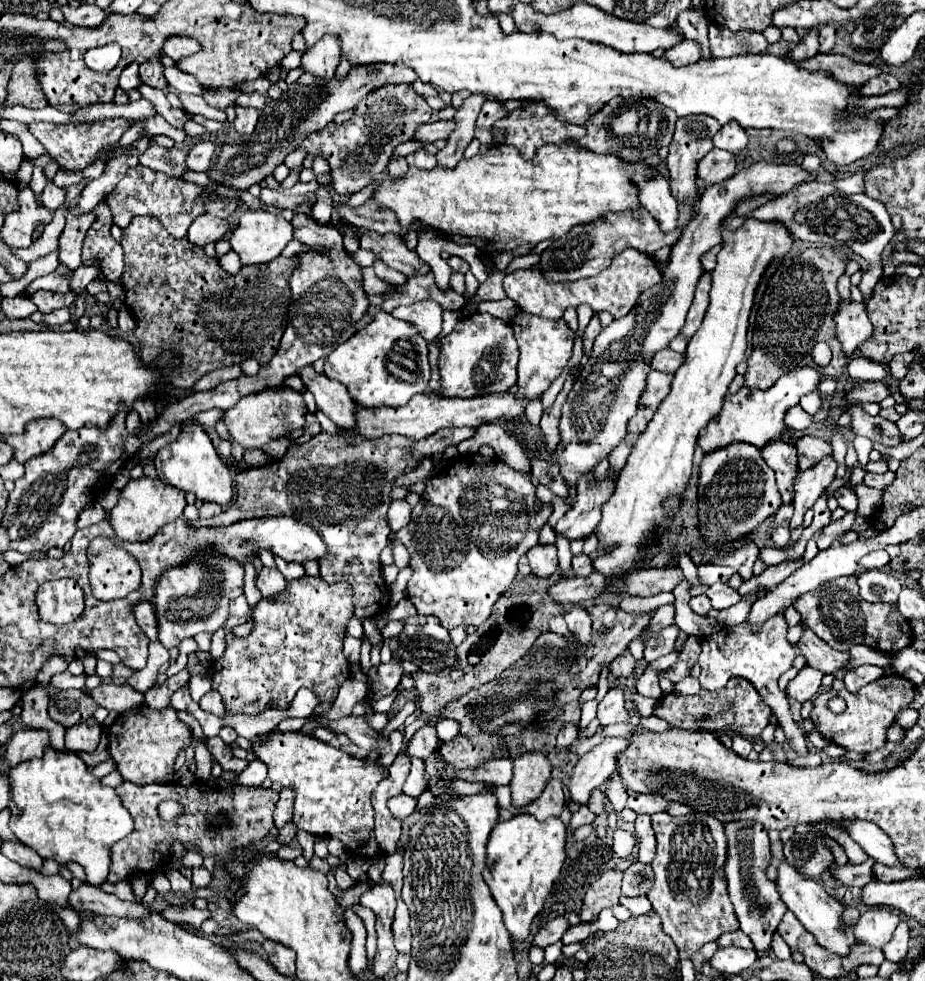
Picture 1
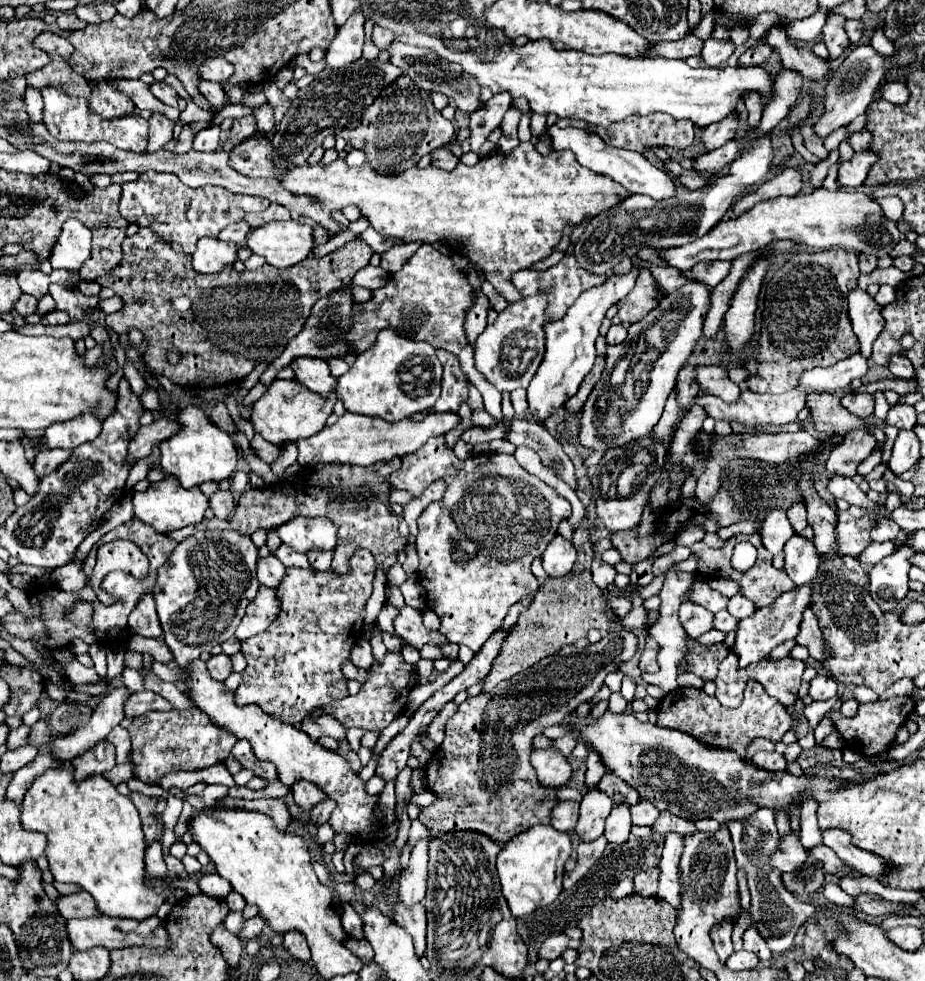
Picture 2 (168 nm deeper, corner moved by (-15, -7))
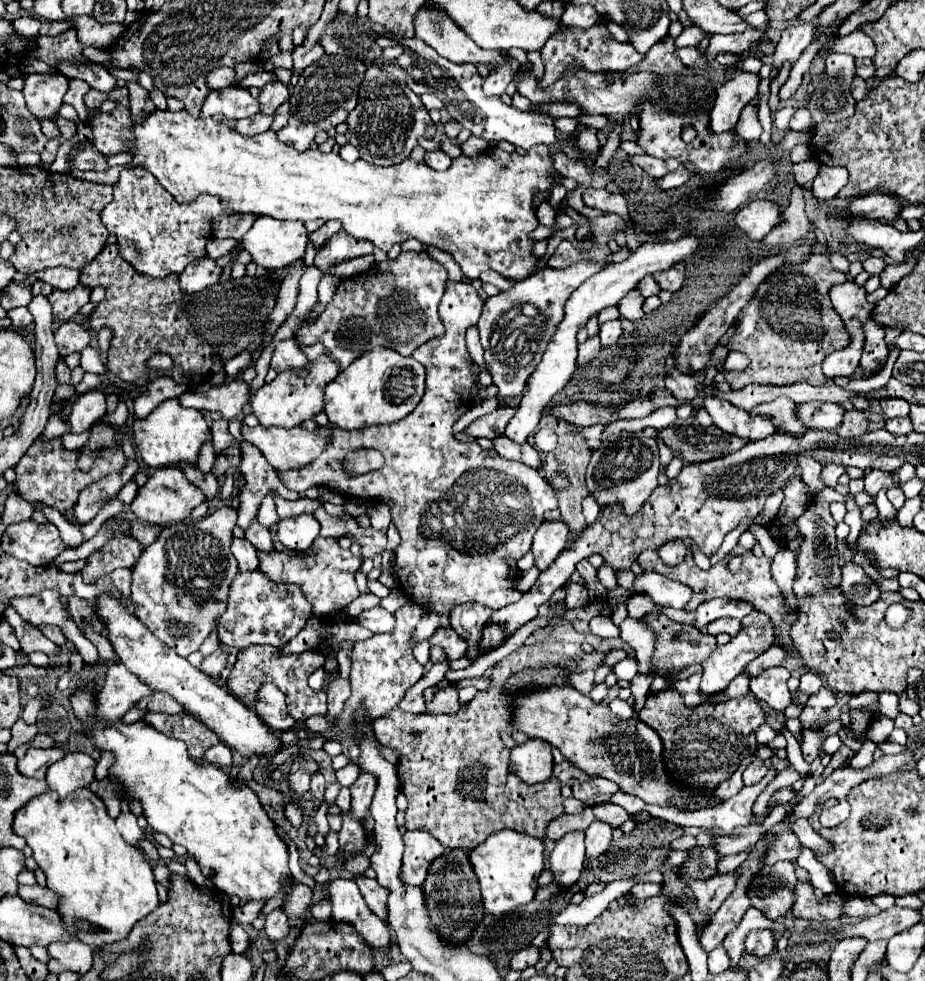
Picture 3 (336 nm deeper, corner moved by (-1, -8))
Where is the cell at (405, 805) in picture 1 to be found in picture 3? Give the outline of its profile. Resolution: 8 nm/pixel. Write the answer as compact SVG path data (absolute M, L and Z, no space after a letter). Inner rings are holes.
M414 830L414 832L406 832L404 834L404 858L402 858L402 868L400 868L400 876L402 880L406 880L406 884L414 884L420 886L426 878L428 866L432 864L434 858L442 856L444 846L434 840L434 836L430 836L428 832L422 830Z

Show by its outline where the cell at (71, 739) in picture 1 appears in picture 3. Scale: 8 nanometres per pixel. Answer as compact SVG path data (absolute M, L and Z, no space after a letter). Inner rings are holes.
M68 752L62 760L54 762L46 772L46 782L66 798L70 792L86 788L94 780L96 760L84 752Z

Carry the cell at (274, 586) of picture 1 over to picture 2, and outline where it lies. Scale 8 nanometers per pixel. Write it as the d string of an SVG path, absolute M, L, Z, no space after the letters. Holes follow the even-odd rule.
M268 555L268 557L258 559L256 571L258 571L258 581L262 585L276 589L276 583L280 583L280 579L284 577L286 567L274 555Z

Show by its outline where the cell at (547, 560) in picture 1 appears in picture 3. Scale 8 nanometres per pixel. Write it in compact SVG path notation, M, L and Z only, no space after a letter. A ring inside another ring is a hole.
M562 520L544 522L534 534L534 542L532 542L532 554L536 558L536 568L544 572L558 558L558 554L566 548L566 544L568 544L566 524L562 524Z

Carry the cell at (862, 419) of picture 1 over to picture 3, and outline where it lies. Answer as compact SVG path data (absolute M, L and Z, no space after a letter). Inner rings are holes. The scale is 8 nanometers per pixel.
M778 398L770 404L762 404L762 406L754 408L752 412L772 416L776 426L778 426L778 432L800 436L800 434L806 432L806 424L802 424L802 420L798 420L798 416L794 416L794 408L796 408L796 404L792 400Z

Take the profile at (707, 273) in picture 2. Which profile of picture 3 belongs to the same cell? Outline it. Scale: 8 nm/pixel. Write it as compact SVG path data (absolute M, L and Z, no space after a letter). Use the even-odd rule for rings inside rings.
M680 262L676 264L674 268L670 270L664 270L664 272L656 272L654 274L654 280L658 282L658 286L662 290L670 290L670 292L678 292L684 284L684 274L686 274L686 264Z

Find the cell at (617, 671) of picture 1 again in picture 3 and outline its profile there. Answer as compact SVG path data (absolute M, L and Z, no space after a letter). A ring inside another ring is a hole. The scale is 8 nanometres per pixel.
M648 612L640 618L644 624L648 624L654 634L656 634L656 646L654 646L654 656L652 656L652 668L654 670L666 670L670 668L670 678L678 676L682 670L686 670L686 666L690 664L702 664L706 660L706 656L710 656L710 652L716 648L716 638L710 634L702 634L698 628L694 626L686 626L680 622L670 620L664 612Z

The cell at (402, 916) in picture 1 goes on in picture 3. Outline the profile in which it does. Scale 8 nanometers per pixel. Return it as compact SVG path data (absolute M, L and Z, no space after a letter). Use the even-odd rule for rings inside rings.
M358 876L356 884L368 904L368 908L382 920L388 918L388 908L386 908L386 900L388 900L388 888L380 886L378 880L368 880L366 876Z

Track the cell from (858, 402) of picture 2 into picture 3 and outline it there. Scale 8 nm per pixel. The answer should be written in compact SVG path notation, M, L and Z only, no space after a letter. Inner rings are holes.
M832 402L798 404L798 416L808 428L834 430L842 422L844 414L846 414L846 410L840 404L832 404Z

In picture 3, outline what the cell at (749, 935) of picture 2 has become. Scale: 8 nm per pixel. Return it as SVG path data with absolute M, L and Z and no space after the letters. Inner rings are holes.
M752 930L746 936L744 946L746 946L746 954L752 954L762 960L774 950L774 936L770 930Z

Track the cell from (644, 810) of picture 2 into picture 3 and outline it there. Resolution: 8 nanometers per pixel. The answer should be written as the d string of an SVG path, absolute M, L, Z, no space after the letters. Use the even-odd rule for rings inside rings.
M600 804L600 806L594 806L594 814L598 820L604 820L608 824L612 824L614 828L622 826L630 814L622 808L622 806L616 806L616 804Z

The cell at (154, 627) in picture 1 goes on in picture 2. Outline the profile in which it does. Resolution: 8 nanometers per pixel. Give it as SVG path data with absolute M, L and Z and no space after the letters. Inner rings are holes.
M144 591L144 595L140 597L140 603L130 613L128 629L144 637L154 637L154 639L162 637L162 627L158 623L158 615L154 609L154 597L150 591Z

